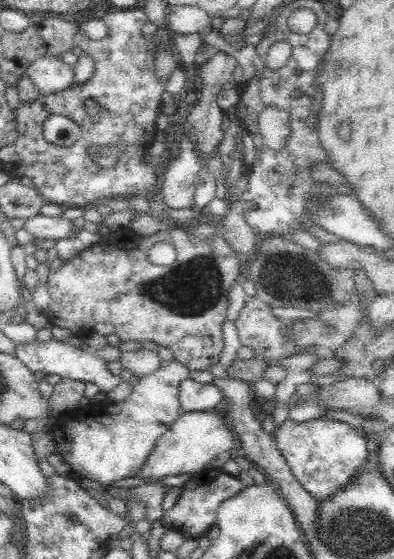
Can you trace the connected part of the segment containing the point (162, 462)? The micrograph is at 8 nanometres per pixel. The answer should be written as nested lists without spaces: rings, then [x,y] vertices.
[[[219,409],[181,413],[156,441],[154,449],[139,475],[135,477],[162,478],[170,475],[198,474],[220,453],[230,451],[239,439]]]

